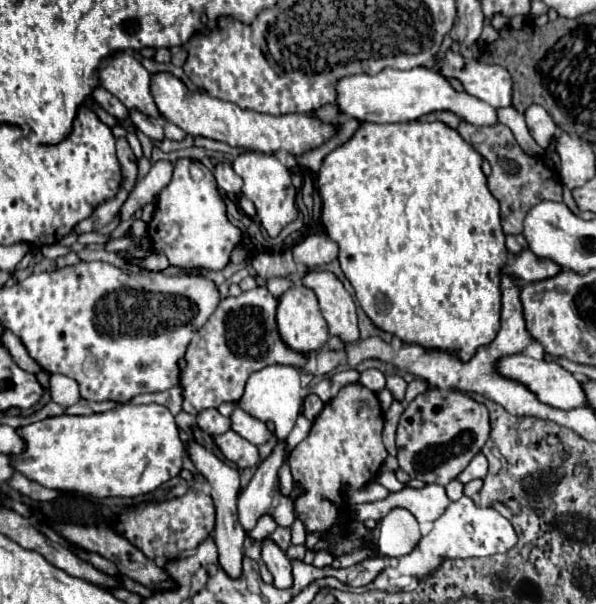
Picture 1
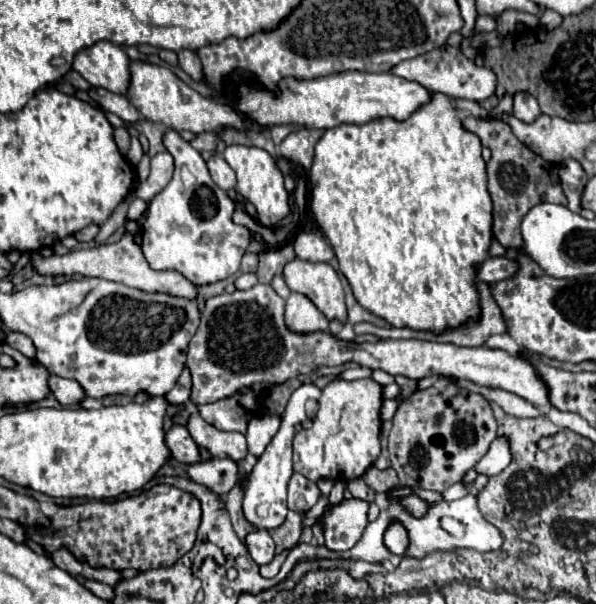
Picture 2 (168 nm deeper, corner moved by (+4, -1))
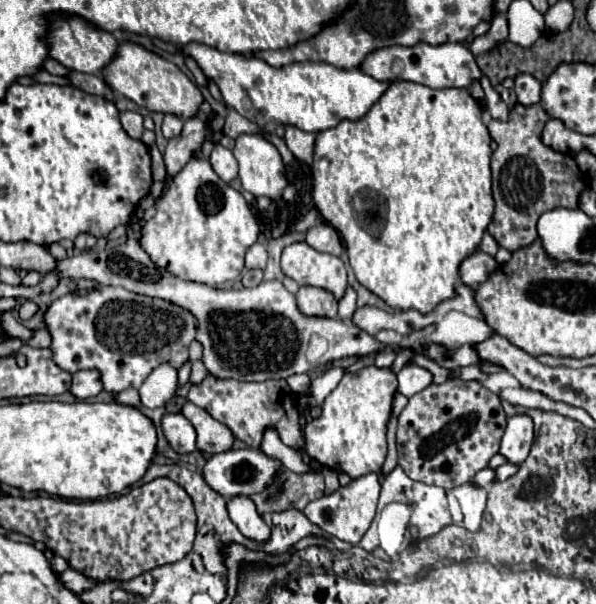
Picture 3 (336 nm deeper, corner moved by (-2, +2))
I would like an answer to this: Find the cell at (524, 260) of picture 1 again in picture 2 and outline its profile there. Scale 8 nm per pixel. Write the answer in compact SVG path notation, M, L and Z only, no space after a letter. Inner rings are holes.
M491 256L479 268L477 278L483 280L483 282L487 282L487 284L495 284L495 282L507 280L509 276L515 276L517 268L519 268L517 260L511 260L511 258L505 258L505 256L501 256L501 258L493 258Z

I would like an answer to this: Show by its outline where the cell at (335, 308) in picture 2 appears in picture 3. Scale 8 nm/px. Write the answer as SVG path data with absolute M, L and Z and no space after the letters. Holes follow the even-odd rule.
M305 241L291 243L283 249L281 269L299 285L327 289L341 299L347 289L347 271L339 257L311 249Z

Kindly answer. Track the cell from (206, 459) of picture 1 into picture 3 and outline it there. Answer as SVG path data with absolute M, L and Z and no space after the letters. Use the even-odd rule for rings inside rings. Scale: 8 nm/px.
M165 413L161 419L161 429L173 451L191 453L195 451L195 429L181 413Z

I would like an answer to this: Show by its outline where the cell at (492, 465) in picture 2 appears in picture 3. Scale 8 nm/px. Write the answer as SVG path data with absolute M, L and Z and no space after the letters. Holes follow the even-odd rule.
M513 415L507 419L507 429L501 439L501 455L511 463L523 463L533 443L533 421L529 415Z

